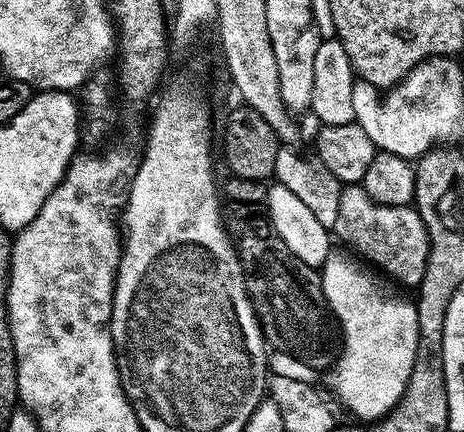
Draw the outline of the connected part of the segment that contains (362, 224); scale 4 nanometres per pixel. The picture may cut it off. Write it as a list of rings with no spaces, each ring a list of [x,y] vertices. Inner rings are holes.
[[[363,185],[347,186],[342,191],[340,215],[337,216],[334,234],[337,239],[339,237],[344,242],[342,244],[345,247],[352,249],[367,263],[372,262],[384,270],[398,283],[412,290],[422,286],[430,259],[430,234],[415,207],[381,206],[372,202]]]

